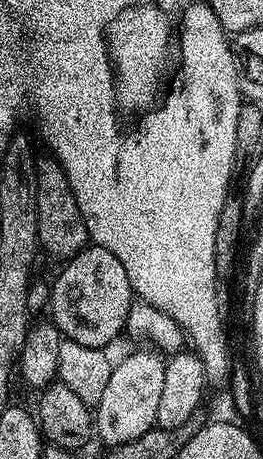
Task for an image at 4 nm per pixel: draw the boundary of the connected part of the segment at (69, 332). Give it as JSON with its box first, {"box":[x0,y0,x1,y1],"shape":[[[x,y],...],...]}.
{"box":[48,244,135,350],"shape":[[[89,244],[69,258],[64,266],[65,268],[50,285],[51,296],[48,309],[51,321],[59,328],[66,341],[97,350],[106,349],[118,335],[122,335],[135,296],[123,264],[107,248]]]}

